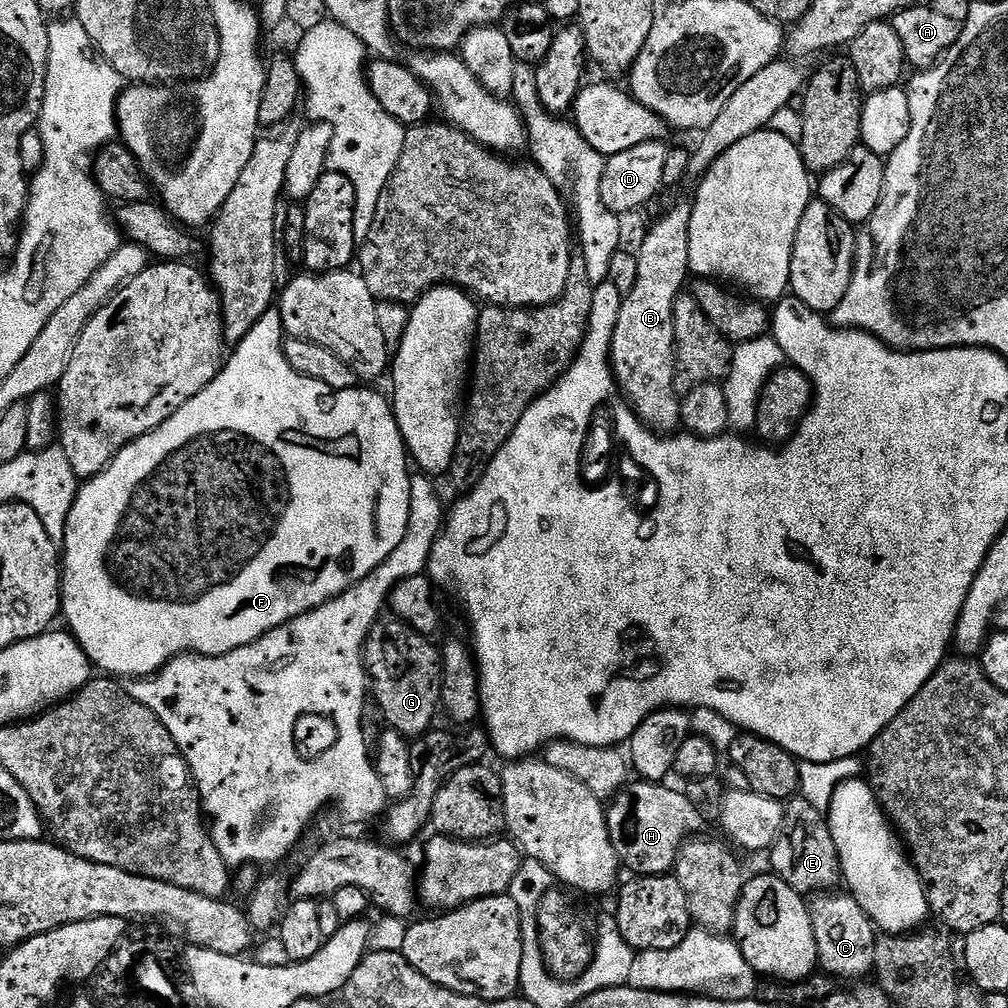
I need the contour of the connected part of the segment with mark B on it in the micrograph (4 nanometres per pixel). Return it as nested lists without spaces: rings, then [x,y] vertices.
[[[691,203],[676,204],[648,233],[644,236],[640,248],[636,252],[638,258],[638,278],[634,282],[634,290],[624,296],[618,314],[618,322],[614,326],[612,354],[610,363],[612,375],[619,391],[624,391],[627,403],[645,428],[651,428],[657,434],[672,434],[681,427],[681,397],[674,386],[676,377],[676,339],[674,338],[674,302],[685,291],[684,279],[689,279],[688,263],[690,262],[690,214]]]

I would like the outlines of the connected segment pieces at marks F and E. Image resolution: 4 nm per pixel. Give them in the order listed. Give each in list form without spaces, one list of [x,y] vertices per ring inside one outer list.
[[[270,310],[266,314],[262,314],[262,318],[258,318],[258,322],[254,322],[254,330],[250,330],[250,334],[246,334],[246,338],[242,338],[242,342],[235,345],[233,352],[236,353],[233,356],[231,353],[223,361],[220,373],[201,392],[194,398],[190,398],[190,402],[186,402],[186,406],[182,406],[173,416],[166,418],[166,422],[162,422],[162,426],[158,426],[150,434],[138,438],[133,444],[127,444],[112,459],[111,464],[107,468],[103,468],[91,480],[85,480],[79,485],[76,501],[68,515],[62,541],[60,606],[62,609],[62,620],[68,623],[65,624],[67,631],[75,636],[77,643],[80,644],[93,665],[99,671],[100,668],[104,671],[101,673],[107,674],[112,678],[147,678],[156,675],[165,664],[169,664],[176,656],[185,654],[221,656],[222,654],[230,654],[230,650],[238,650],[242,646],[253,644],[255,640],[262,638],[270,630],[274,630],[288,620],[298,618],[302,614],[306,614],[310,610],[322,606],[328,600],[334,599],[338,594],[342,594],[348,588],[352,588],[358,582],[362,582],[362,578],[366,578],[379,564],[386,562],[386,558],[390,558],[390,554],[394,554],[394,550],[398,550],[398,542],[402,542],[402,538],[406,538],[406,530],[410,522],[410,482],[412,481],[410,471],[408,472],[408,468],[410,469],[410,457],[405,449],[402,434],[398,430],[398,422],[396,421],[395,414],[392,412],[389,397],[385,393],[383,396],[382,393],[375,392],[372,389],[375,387],[372,386],[357,386],[350,390],[336,392],[330,386],[326,386],[314,378],[306,378],[302,374],[298,374],[290,366],[290,362],[286,362],[286,358],[284,357],[285,339],[284,323],[280,321],[279,311]]]
[[[795,795],[784,804],[783,832],[770,849],[771,871],[786,882],[795,892],[808,898],[839,889],[842,884],[840,855],[834,846],[834,838],[828,829],[828,817],[820,812],[802,795]]]

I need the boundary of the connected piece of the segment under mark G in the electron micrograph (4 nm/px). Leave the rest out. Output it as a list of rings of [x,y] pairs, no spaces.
[[[381,618],[370,630],[364,643],[364,671],[368,673],[370,692],[376,698],[378,706],[385,714],[387,727],[394,732],[400,732],[409,738],[419,738],[433,727],[432,719],[436,716],[436,708],[441,707],[440,687],[442,686],[442,652],[432,645],[427,636],[418,634],[395,618]]]

